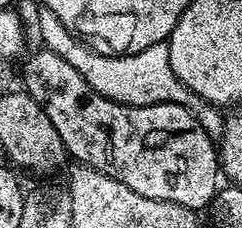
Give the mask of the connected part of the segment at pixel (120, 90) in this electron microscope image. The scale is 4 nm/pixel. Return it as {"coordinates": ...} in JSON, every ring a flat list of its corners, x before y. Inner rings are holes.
{"coordinates":[[167,43,156,44,141,52,125,55,119,62,100,64,96,52,82,44,76,54,69,53,68,61,88,80,93,92,110,98,119,104,180,104,184,108,191,107,194,97,192,92,174,74,170,66,170,50]]}

